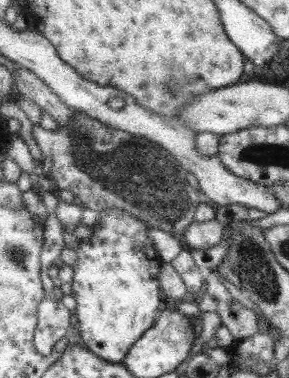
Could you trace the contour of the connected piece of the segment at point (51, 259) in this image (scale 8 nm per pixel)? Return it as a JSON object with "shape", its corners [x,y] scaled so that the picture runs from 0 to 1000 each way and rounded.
{"shape":[[[194,558],[166,571],[156,601],[159,640],[152,643],[149,667],[145,746],[152,746],[152,767],[159,767],[163,783],[176,783],[187,746],[166,720],[170,709],[187,704],[187,693],[215,683],[215,664],[228,656],[228,635],[221,635],[225,598]]]}

